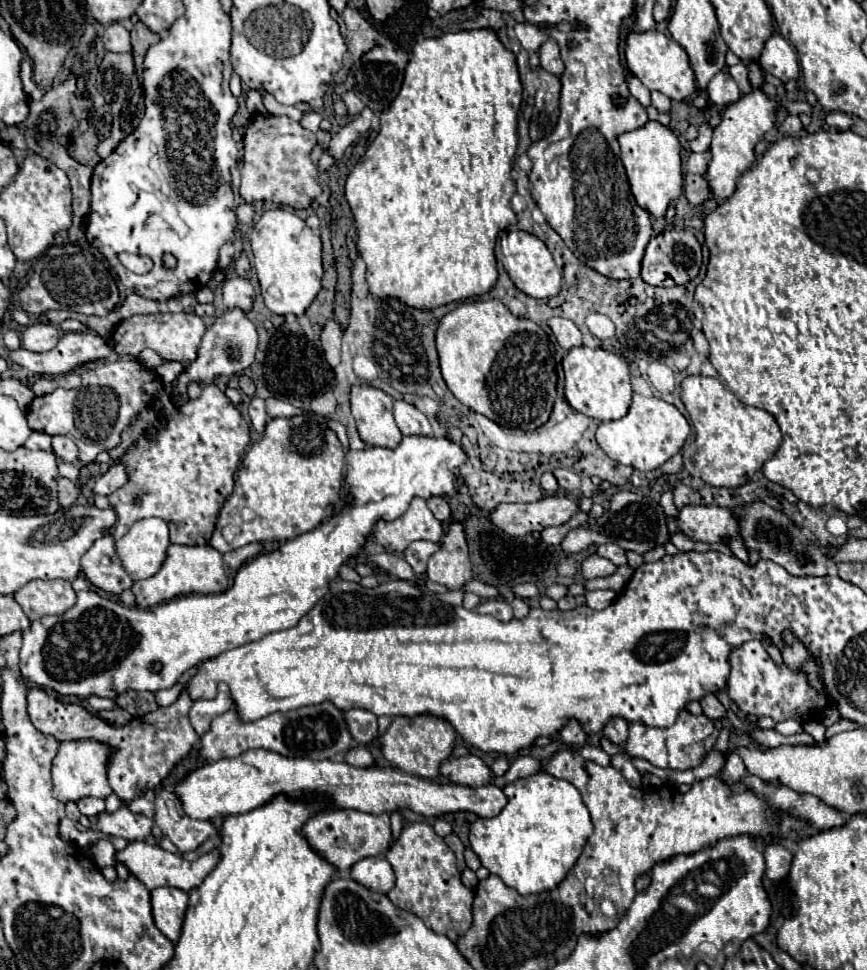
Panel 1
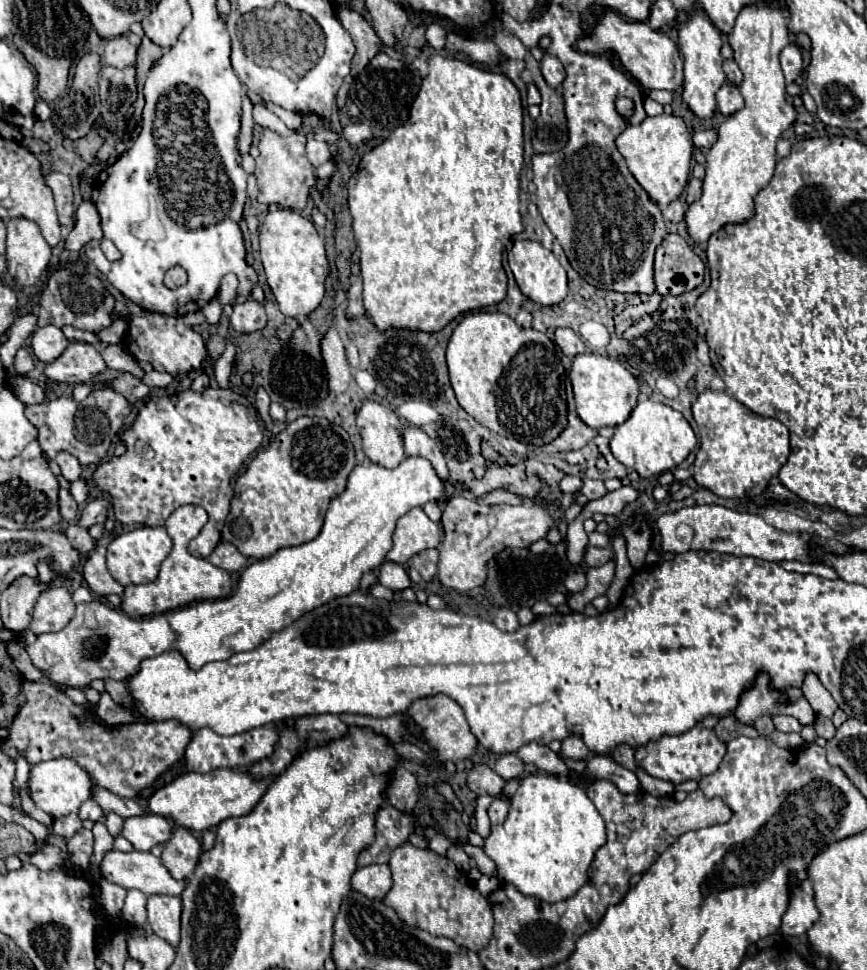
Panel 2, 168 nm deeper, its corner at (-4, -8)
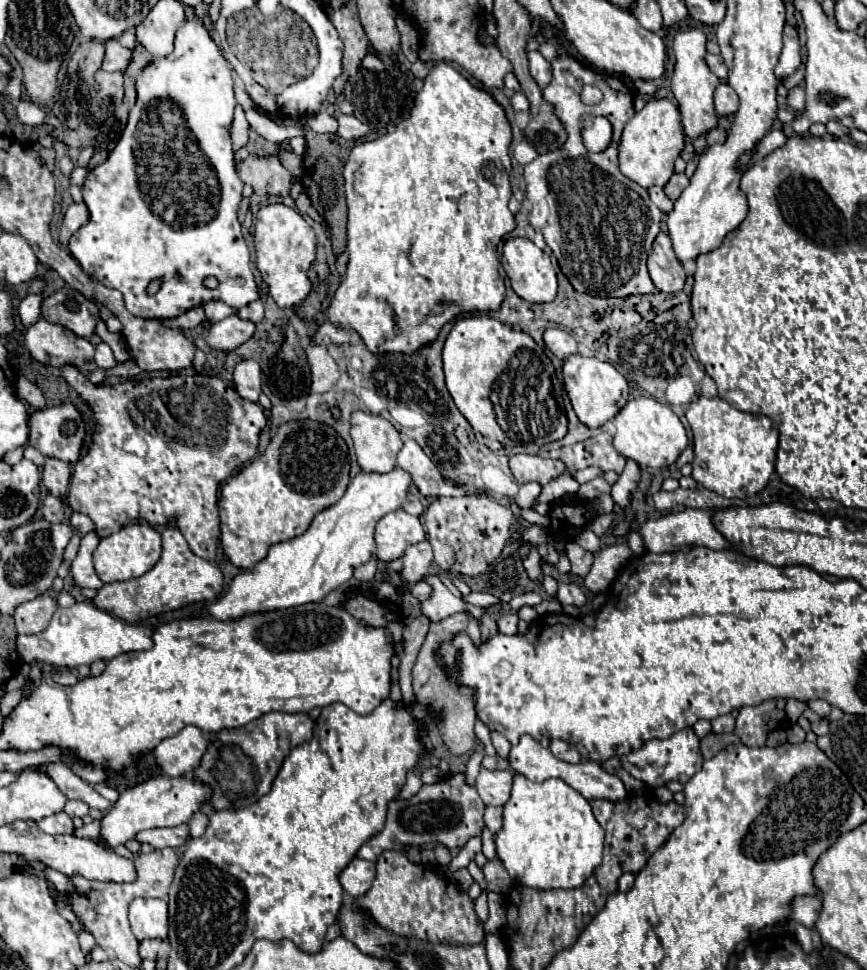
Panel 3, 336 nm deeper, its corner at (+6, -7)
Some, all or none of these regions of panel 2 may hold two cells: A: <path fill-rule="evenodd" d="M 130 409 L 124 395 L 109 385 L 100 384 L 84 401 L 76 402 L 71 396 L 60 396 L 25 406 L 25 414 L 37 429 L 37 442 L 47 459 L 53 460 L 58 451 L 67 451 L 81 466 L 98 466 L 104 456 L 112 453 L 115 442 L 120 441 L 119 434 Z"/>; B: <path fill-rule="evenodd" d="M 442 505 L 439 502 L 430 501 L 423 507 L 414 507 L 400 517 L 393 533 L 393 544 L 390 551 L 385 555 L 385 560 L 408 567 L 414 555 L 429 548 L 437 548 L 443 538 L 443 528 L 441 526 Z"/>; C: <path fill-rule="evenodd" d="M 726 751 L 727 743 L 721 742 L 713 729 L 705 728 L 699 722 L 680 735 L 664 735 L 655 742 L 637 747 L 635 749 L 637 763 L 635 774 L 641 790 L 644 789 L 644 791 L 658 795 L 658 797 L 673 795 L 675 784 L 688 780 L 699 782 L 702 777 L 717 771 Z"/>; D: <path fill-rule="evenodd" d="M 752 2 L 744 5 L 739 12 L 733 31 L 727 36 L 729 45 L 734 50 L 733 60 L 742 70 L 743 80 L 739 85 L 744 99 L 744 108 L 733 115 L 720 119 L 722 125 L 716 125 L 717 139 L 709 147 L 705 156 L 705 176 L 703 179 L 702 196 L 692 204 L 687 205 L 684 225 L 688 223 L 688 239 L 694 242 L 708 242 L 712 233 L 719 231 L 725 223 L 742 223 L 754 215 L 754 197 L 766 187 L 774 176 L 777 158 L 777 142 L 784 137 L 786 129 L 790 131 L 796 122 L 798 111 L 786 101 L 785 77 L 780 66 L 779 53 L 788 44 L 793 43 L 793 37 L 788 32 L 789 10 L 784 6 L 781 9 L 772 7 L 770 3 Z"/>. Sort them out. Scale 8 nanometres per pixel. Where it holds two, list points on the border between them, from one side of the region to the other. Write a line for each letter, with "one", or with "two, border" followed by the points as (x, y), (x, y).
A: one
B: two, border (423, 507), (423, 512), (431, 520), (440, 524)
C: two, border (637, 767), (640, 766), (651, 776), (670, 780), (674, 784)
D: one

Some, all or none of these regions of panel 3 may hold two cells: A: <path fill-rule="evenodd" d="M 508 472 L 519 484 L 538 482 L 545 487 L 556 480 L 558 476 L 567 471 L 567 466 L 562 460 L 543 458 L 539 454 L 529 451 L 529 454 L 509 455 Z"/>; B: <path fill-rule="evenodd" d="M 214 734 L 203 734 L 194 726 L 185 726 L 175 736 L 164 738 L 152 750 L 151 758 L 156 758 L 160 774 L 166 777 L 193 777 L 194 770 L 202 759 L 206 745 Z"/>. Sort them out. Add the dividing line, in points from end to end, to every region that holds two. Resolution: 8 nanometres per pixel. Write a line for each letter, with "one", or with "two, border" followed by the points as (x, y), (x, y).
A: one
B: one

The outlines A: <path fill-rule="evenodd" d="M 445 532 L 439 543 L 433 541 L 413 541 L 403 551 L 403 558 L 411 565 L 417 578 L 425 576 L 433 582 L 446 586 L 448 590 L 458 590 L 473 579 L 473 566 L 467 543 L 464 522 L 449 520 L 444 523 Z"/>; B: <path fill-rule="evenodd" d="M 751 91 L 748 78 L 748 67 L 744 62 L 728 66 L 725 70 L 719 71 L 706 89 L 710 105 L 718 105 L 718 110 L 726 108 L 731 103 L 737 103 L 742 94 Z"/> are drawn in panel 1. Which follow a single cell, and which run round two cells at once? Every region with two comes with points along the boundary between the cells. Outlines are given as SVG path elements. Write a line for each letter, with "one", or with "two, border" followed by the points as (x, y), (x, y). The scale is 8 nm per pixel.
A: two, border (439, 543), (438, 549), (426, 561), (425, 575)
B: two, border (726, 68), (733, 81), (741, 94)

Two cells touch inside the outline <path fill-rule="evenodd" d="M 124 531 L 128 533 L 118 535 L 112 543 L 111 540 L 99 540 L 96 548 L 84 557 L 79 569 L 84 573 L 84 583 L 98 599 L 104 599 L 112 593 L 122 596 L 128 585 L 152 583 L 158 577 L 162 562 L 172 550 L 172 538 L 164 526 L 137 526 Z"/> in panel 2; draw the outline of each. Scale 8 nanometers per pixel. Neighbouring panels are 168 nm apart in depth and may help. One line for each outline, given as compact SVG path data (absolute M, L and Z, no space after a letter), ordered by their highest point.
M137 526L124 531L128 533L118 535L112 543L110 540L107 544L107 567L110 574L124 587L152 583L158 577L162 562L172 550L172 538L164 526Z
M99 540L96 548L84 557L79 569L84 573L84 583L98 599L104 599L112 593L122 596L125 590L125 587L112 577L107 567L107 544L108 541Z

